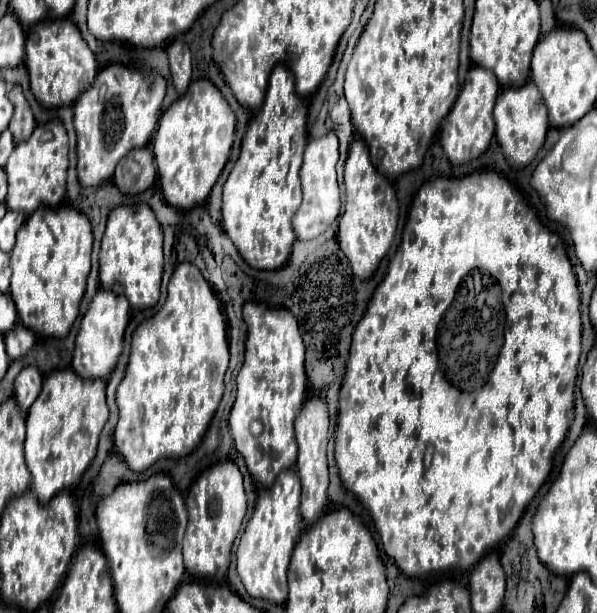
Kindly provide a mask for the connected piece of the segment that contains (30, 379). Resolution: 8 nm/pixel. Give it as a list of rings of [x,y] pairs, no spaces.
[[[26,367],[20,371],[20,375],[16,377],[16,403],[22,411],[28,411],[30,405],[36,401],[36,397],[40,395],[40,389],[42,389],[42,373],[36,369],[36,367]]]

